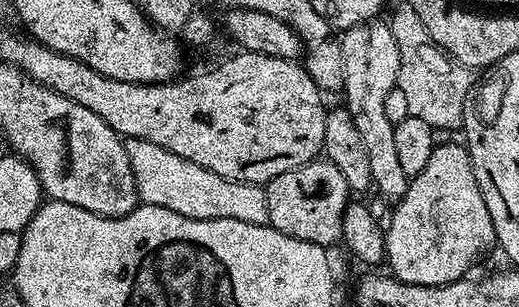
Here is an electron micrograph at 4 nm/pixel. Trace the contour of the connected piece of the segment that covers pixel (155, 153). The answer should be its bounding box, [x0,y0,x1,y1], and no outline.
[125,139,269,225]

